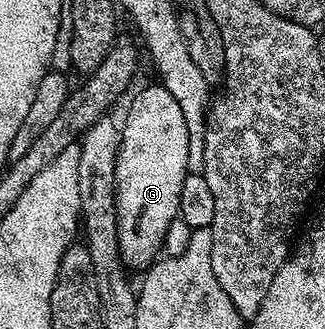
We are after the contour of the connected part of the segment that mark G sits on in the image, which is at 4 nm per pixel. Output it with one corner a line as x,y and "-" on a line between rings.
161,83
143,89
131,101
127,118
121,121
117,175
115,176
115,198
117,199
117,235
121,259
128,270
143,271
160,256
159,248
179,216
181,185
189,173
189,127
185,127
185,115
181,115
181,103
169,95

